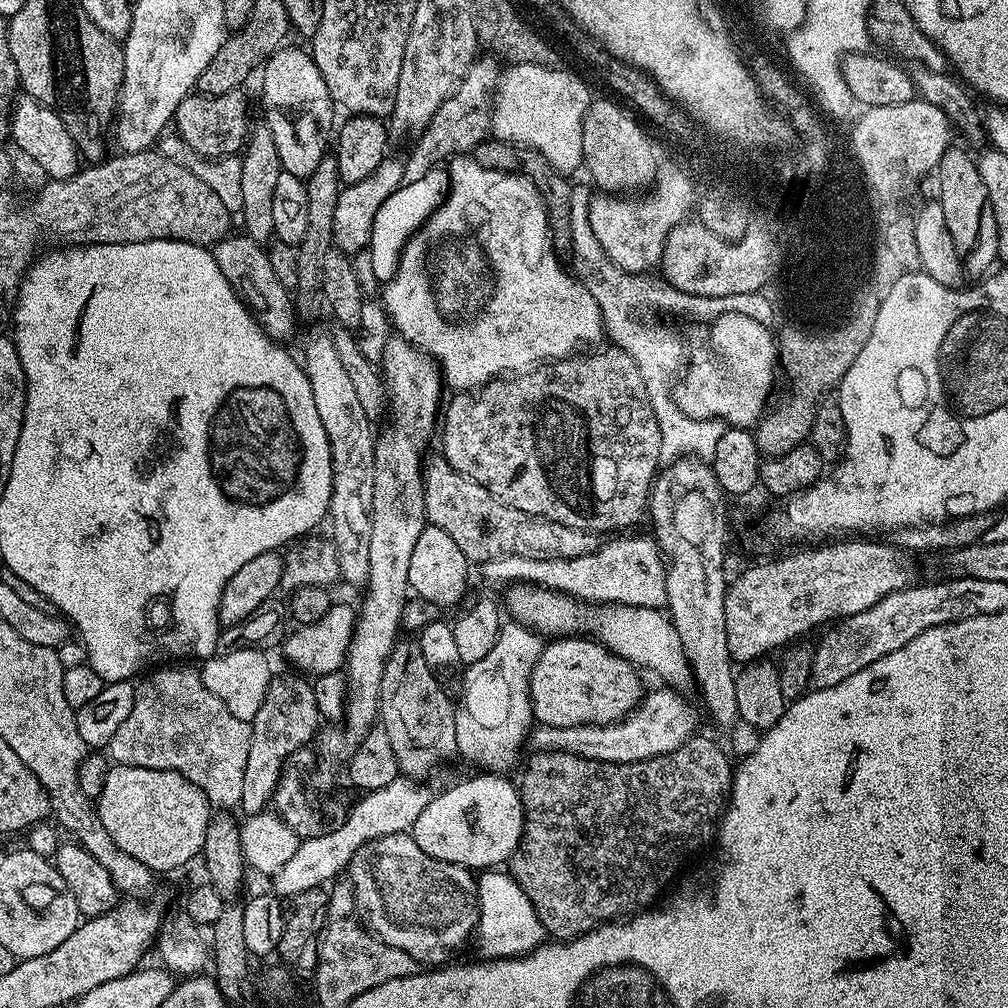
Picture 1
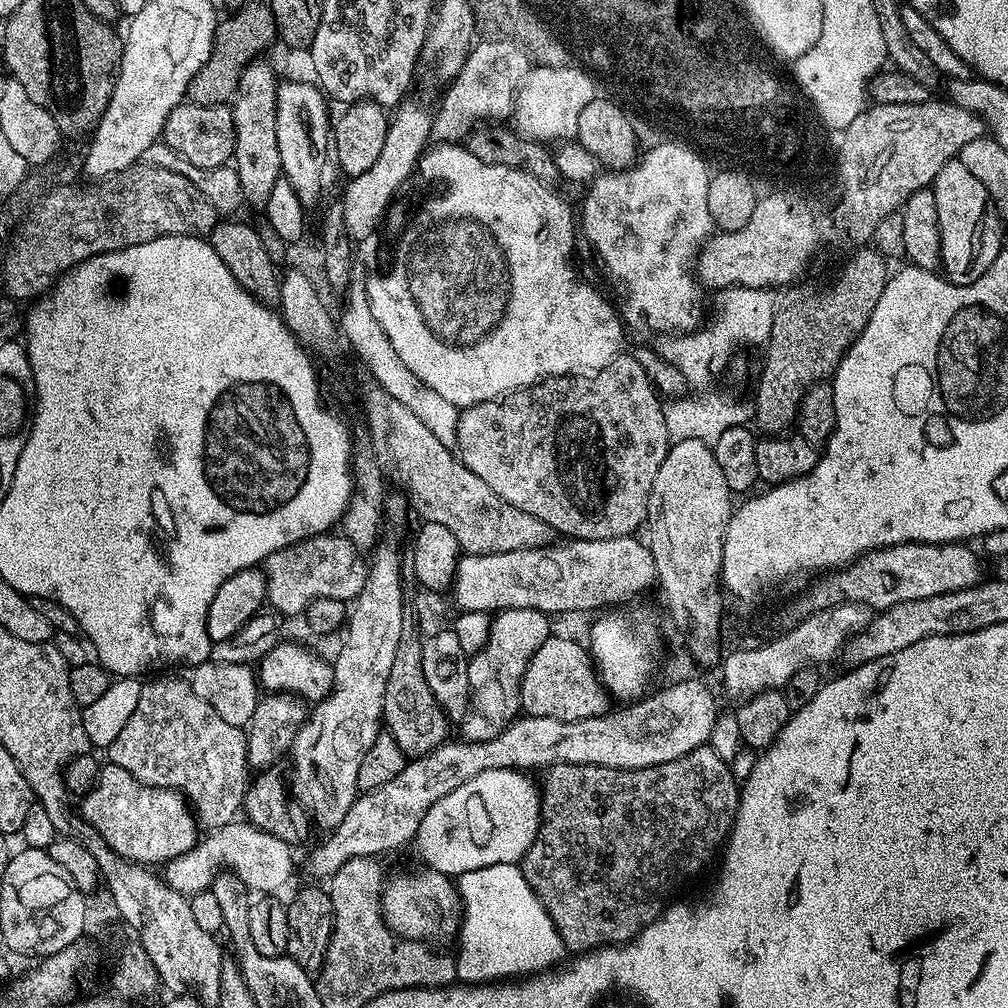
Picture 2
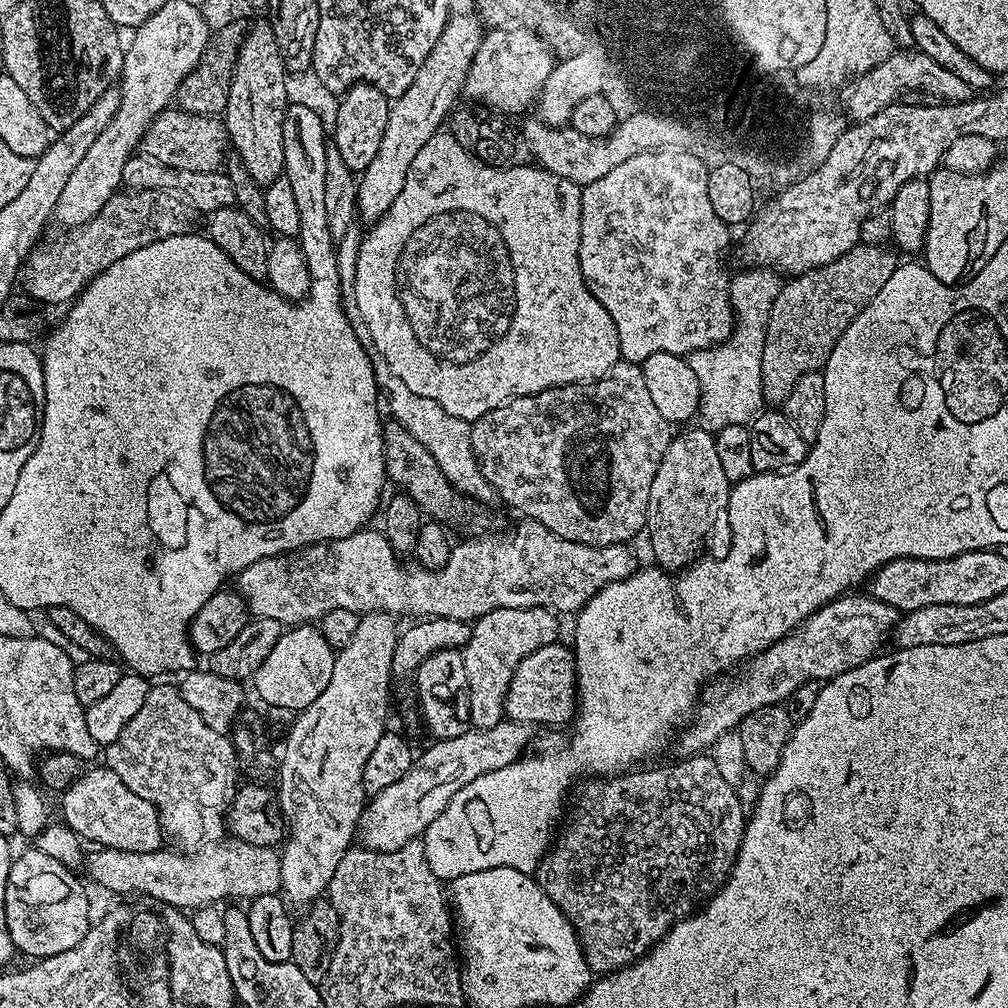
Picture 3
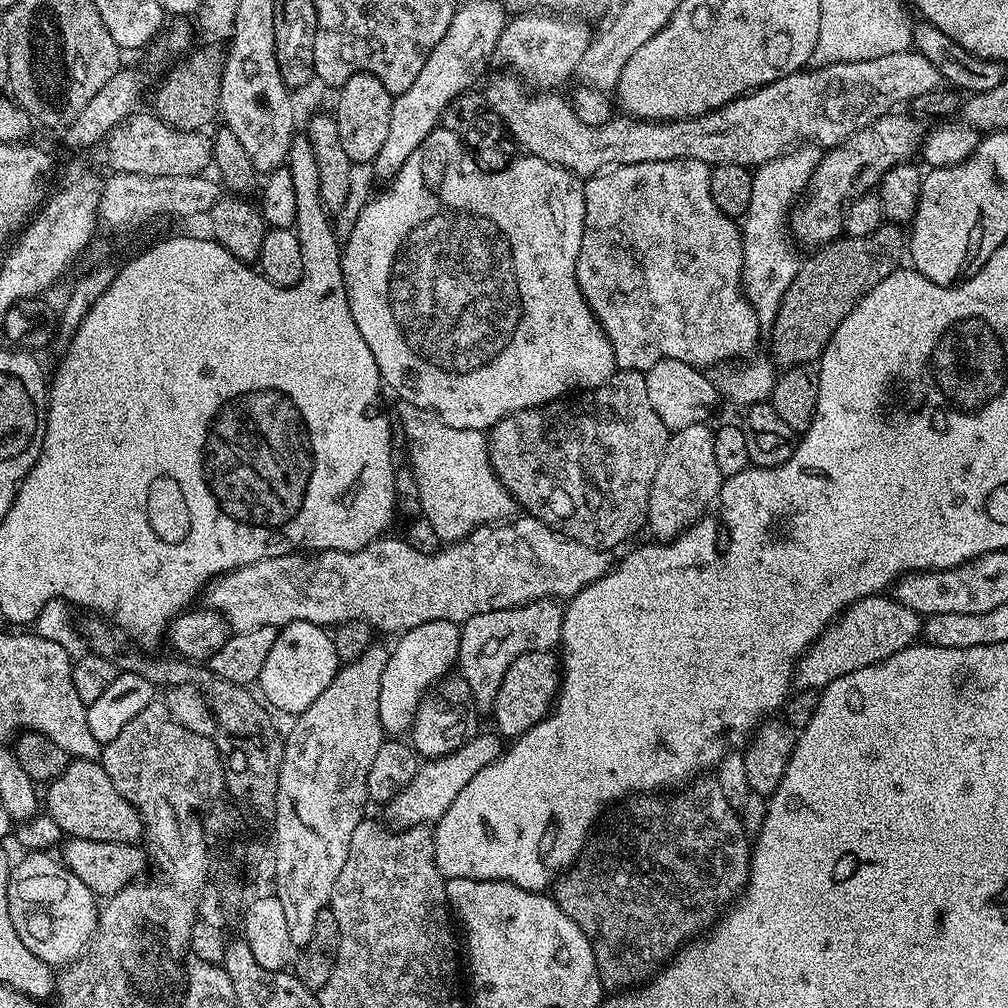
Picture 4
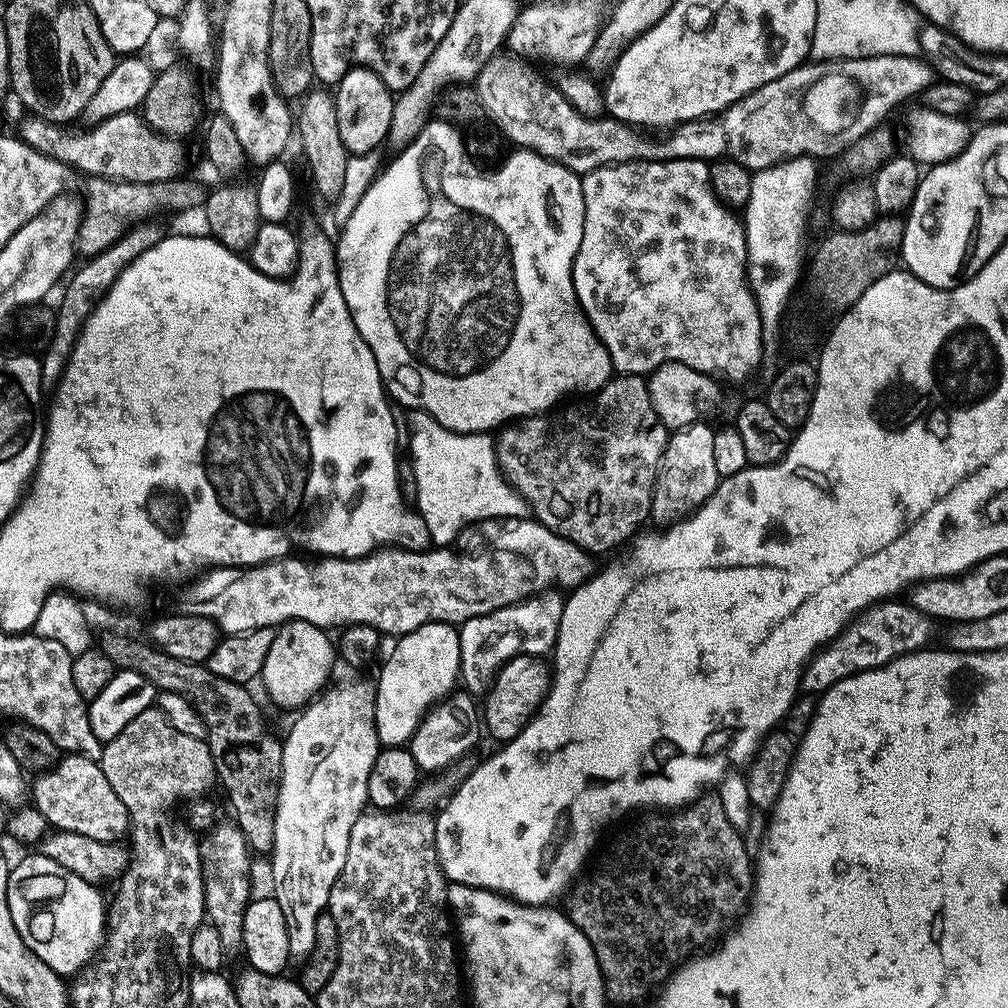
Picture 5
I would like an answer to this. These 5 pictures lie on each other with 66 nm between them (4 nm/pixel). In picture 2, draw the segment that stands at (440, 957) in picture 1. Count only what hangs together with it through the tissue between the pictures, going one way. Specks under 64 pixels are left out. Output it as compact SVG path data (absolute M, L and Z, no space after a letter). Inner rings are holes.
M421 867L421 872L404 872L387 881L380 897L380 909L384 912L389 930L403 940L423 940L429 946L444 946L447 940L455 941L460 930L462 905L460 889L453 877Z

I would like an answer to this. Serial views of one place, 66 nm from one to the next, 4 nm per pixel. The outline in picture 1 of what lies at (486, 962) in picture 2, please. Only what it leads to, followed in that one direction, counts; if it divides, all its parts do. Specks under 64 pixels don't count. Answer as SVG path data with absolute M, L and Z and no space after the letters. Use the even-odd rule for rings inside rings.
M481 871L476 881L476 901L480 917L476 923L474 945L484 960L511 960L545 943L546 933L538 914L534 914L534 906L530 906L530 898L522 894L522 886L518 886L516 879L507 871Z

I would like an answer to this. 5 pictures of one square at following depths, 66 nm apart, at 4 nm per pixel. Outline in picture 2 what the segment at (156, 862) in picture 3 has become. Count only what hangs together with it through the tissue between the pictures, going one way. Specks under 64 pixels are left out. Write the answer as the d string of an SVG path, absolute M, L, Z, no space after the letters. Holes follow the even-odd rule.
M233 822L209 831L207 835L186 854L163 865L162 879L183 896L191 898L195 892L209 891L223 868L233 872L252 894L276 894L292 876L293 845L282 842L282 838L274 834L263 832L247 822Z

